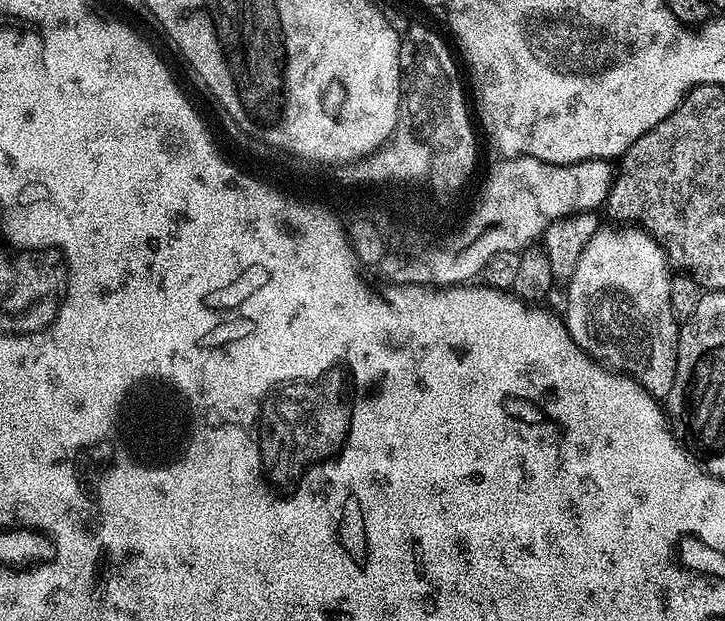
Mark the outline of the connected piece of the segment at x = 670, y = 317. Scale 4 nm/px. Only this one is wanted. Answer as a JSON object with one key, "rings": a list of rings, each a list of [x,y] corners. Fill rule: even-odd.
{"rings":[[[602,226],[586,244],[571,279],[566,282],[569,309],[562,319],[574,342],[597,364],[631,376],[651,396],[666,398],[674,386],[678,321],[670,306],[670,271],[664,247],[644,229],[635,226]]]}

